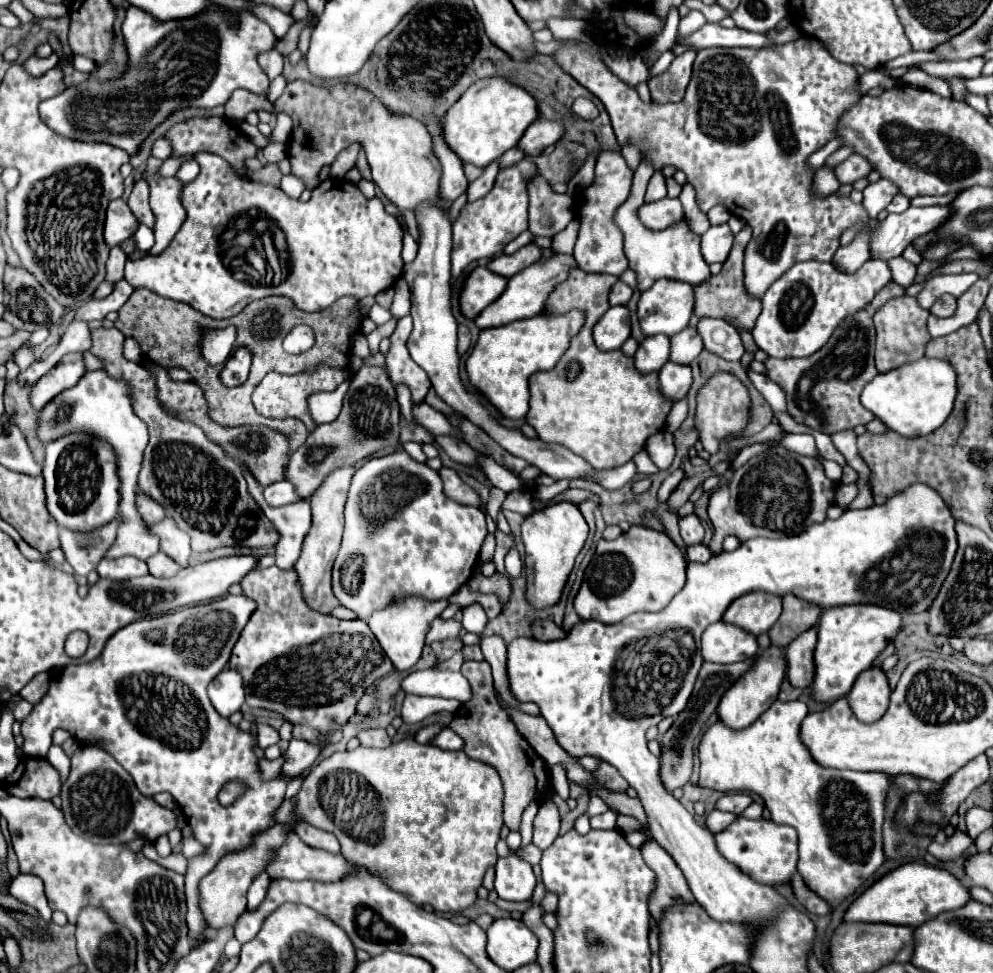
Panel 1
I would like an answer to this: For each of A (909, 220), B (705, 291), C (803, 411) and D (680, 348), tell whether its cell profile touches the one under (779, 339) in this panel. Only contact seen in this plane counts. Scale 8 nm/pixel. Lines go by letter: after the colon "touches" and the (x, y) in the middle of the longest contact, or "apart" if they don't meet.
A: touches (879, 258)
B: touches (759, 314)
C: touches (834, 332)
D: apart

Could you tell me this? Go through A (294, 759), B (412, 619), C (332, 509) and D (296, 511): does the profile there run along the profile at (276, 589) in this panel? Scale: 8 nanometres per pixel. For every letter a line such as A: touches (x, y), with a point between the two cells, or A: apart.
A: touches (308, 741)
B: touches (380, 645)
C: touches (303, 598)
D: touches (282, 568)

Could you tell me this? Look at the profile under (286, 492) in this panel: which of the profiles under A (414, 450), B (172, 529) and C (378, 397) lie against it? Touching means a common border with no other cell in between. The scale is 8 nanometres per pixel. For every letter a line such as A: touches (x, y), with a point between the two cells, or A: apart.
A: apart
B: apart
C: touches (294, 487)

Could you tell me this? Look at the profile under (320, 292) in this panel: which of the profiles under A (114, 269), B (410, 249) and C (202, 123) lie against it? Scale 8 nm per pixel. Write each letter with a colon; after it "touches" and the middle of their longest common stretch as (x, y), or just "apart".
A: touches (124, 268)
B: touches (402, 240)
C: touches (224, 159)

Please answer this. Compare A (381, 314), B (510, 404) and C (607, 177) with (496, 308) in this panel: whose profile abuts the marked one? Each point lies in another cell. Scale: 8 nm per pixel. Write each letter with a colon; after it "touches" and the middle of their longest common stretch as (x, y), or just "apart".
A: apart
B: touches (513, 321)
C: touches (575, 260)

